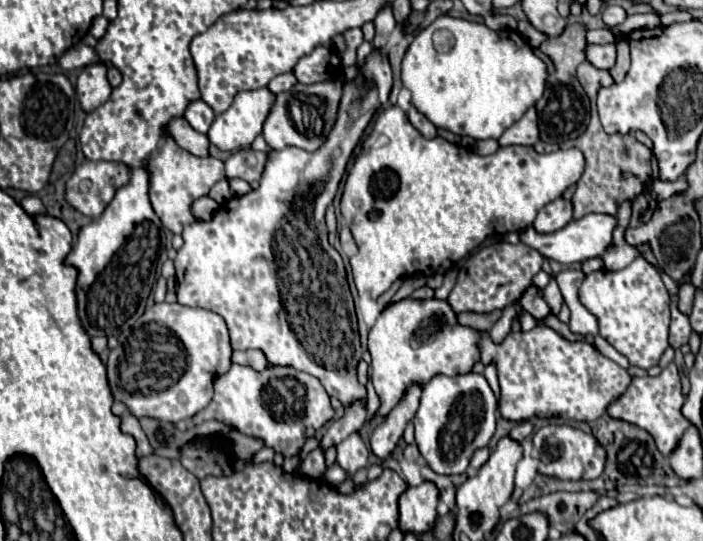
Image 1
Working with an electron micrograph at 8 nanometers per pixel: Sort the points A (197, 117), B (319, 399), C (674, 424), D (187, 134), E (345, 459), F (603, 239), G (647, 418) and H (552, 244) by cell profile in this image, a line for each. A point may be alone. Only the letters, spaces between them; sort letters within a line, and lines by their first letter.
A
B
C G
D
E
F H

